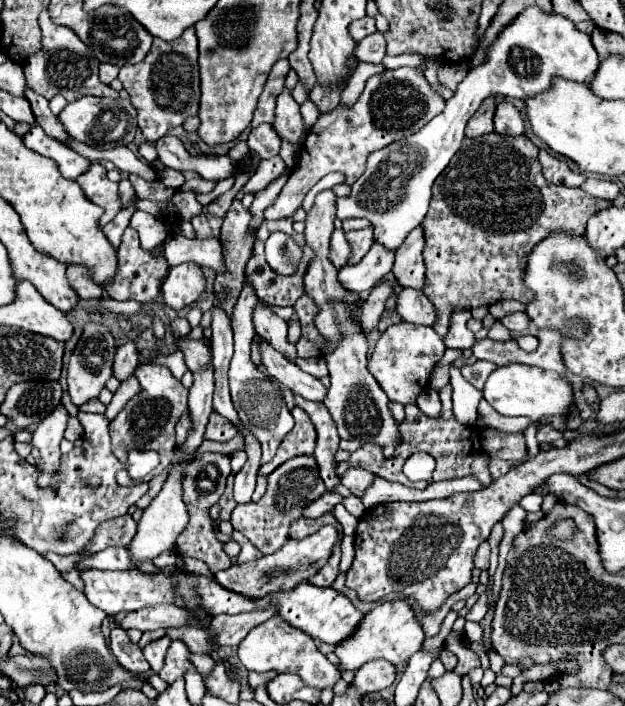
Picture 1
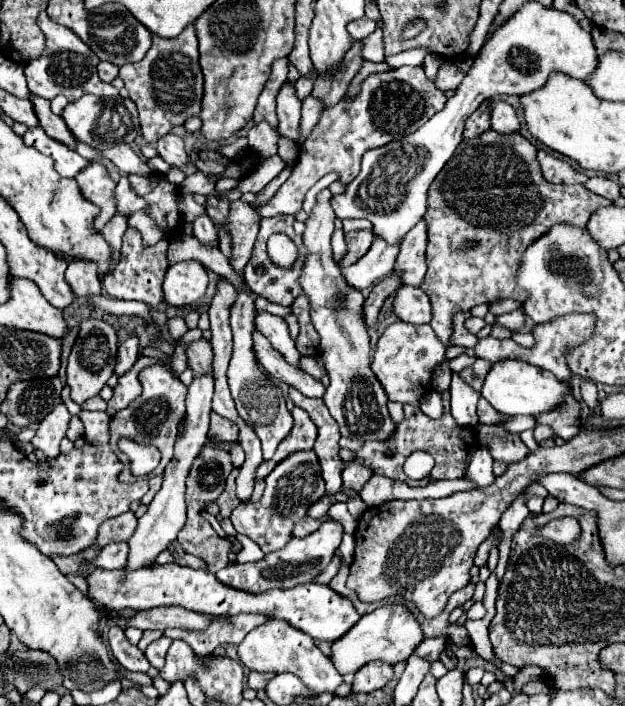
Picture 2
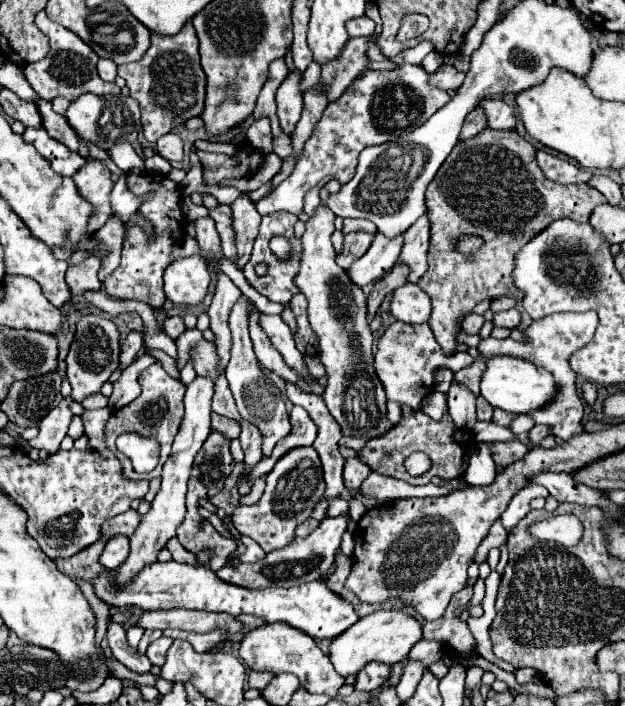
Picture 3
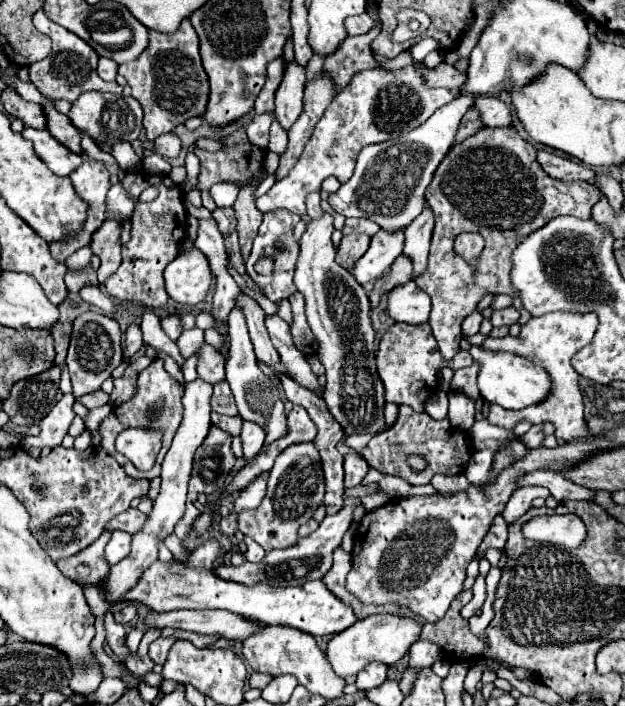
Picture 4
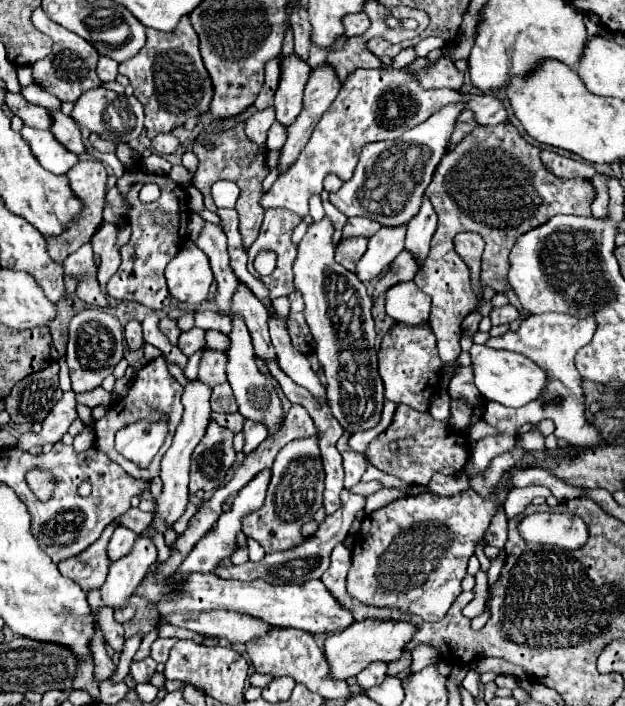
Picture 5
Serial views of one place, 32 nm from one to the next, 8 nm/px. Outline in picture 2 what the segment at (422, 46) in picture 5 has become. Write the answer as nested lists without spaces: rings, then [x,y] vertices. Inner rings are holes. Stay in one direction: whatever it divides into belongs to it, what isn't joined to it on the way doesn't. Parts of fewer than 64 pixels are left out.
[[[416,48],[416,50],[404,50],[396,56],[388,56],[386,62],[392,66],[392,68],[398,68],[398,66],[422,66],[422,60],[426,56],[426,48]]]

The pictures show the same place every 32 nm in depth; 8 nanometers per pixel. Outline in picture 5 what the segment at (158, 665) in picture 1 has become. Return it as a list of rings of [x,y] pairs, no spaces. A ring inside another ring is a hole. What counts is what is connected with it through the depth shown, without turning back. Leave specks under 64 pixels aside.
[[[158,638],[154,644],[152,644],[152,658],[156,662],[166,662],[168,660],[168,654],[170,654],[170,648],[178,642],[178,638]]]

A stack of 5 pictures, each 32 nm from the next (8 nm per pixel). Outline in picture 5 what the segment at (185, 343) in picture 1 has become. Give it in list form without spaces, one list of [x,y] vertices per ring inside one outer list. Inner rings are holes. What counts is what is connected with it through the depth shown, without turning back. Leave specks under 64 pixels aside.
[[[204,350],[202,362],[200,362],[200,370],[198,370],[198,380],[208,384],[210,388],[218,386],[218,384],[226,384],[228,382],[228,374],[226,374],[226,364],[228,364],[228,356],[222,352],[212,352],[212,350]]]

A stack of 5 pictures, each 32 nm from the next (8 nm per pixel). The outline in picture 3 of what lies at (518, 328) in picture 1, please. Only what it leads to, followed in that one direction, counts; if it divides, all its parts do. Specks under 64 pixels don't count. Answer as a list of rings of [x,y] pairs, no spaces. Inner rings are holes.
[[[510,308],[506,312],[496,312],[492,318],[494,326],[506,326],[506,328],[514,328],[520,324],[520,312],[516,308]]]

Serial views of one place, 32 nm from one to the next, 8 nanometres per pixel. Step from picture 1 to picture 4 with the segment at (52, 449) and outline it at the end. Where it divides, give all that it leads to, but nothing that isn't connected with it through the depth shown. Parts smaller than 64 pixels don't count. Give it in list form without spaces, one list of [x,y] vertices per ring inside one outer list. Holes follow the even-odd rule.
[[[64,394],[64,398],[50,410],[50,414],[40,422],[40,434],[38,436],[22,436],[21,442],[32,442],[36,448],[44,446],[58,446],[62,438],[68,434],[68,426],[74,420],[74,402],[76,398],[70,394]]]

